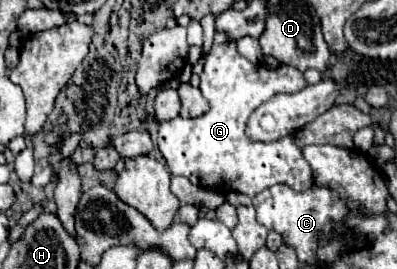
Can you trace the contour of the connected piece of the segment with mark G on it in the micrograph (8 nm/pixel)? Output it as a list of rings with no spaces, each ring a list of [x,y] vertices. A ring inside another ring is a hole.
[[[216,33],[210,55],[200,73],[200,91],[210,103],[210,111],[196,119],[172,119],[160,123],[158,149],[168,163],[172,175],[184,175],[194,185],[214,191],[238,191],[248,197],[258,195],[276,183],[286,183],[298,191],[310,187],[310,165],[296,145],[296,131],[276,141],[254,141],[246,135],[246,121],[268,99],[278,93],[292,95],[308,83],[304,73],[280,65],[270,69],[266,63],[252,63],[236,49],[236,41],[228,33]]]

